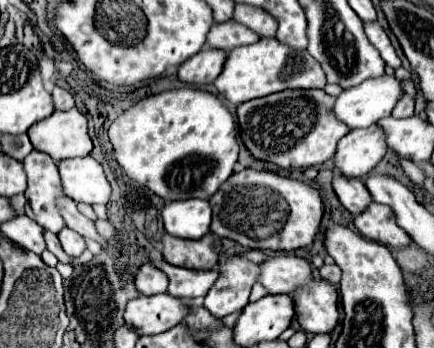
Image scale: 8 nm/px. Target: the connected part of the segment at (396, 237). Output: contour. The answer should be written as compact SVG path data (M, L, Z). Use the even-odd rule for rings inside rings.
M371 202L363 214L355 216L355 226L365 238L377 240L379 244L385 244L385 246L403 248L413 244L409 234L405 234L405 230L397 226L393 218L393 210L389 210L389 206L385 204Z

